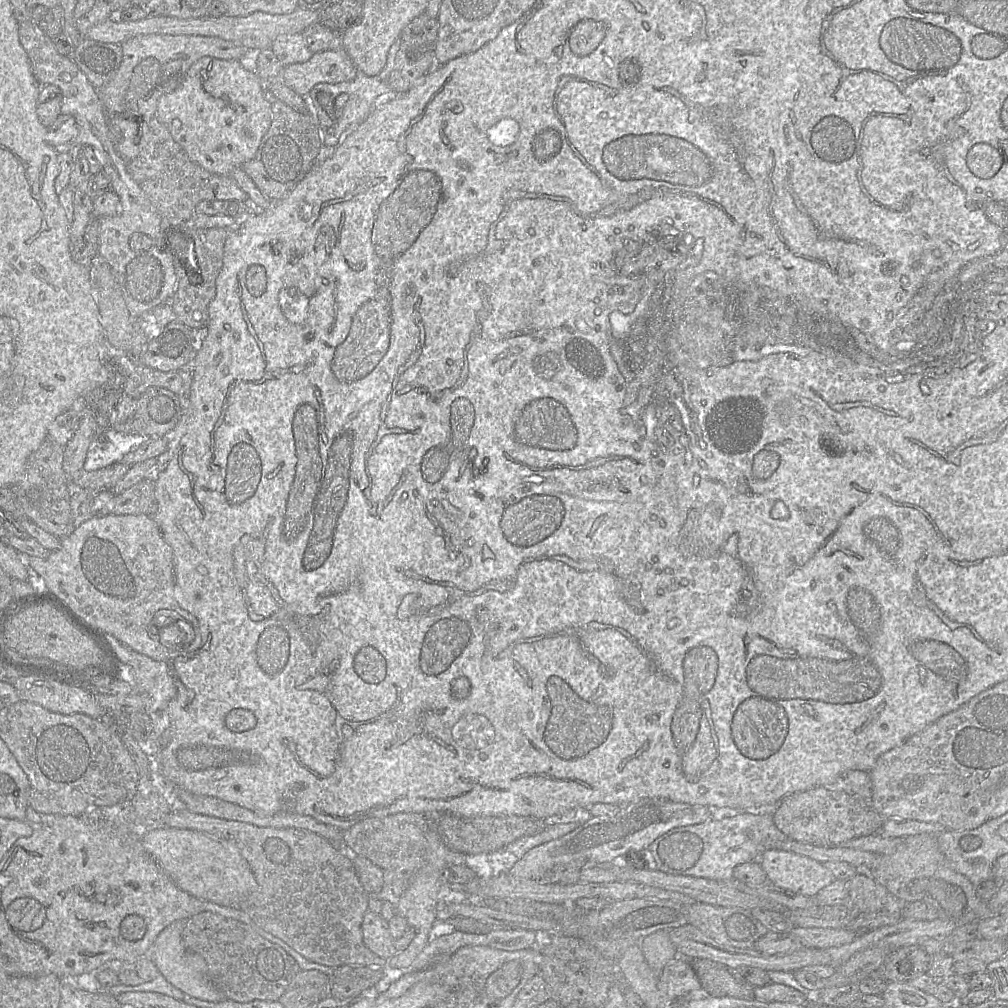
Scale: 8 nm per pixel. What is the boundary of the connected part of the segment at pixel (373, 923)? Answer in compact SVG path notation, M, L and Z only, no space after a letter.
M367 911L362 921L362 932L365 946L377 956L390 959L398 953L388 922L380 914Z

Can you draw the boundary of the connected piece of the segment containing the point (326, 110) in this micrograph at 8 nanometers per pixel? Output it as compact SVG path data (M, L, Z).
M400 37L391 45L387 61L382 71L375 76L368 76L357 69L356 76L351 81L336 84L316 84L304 97L309 114L318 119L321 128L322 144L326 147L337 147L342 140L360 124L362 124L375 109L375 99L382 94L390 92L388 77L395 65L395 58L401 44Z

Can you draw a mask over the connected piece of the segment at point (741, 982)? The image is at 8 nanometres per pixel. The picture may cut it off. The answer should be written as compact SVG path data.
M688 959L706 995L717 998L754 999L754 987L740 974L740 968L705 959Z

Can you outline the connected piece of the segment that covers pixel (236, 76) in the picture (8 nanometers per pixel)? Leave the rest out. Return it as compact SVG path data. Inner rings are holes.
M212 57L198 59L188 69L180 86L160 97L156 117L192 161L213 174L226 176L255 157L272 122L271 104L267 99L265 84L256 72L245 69L239 60Z

